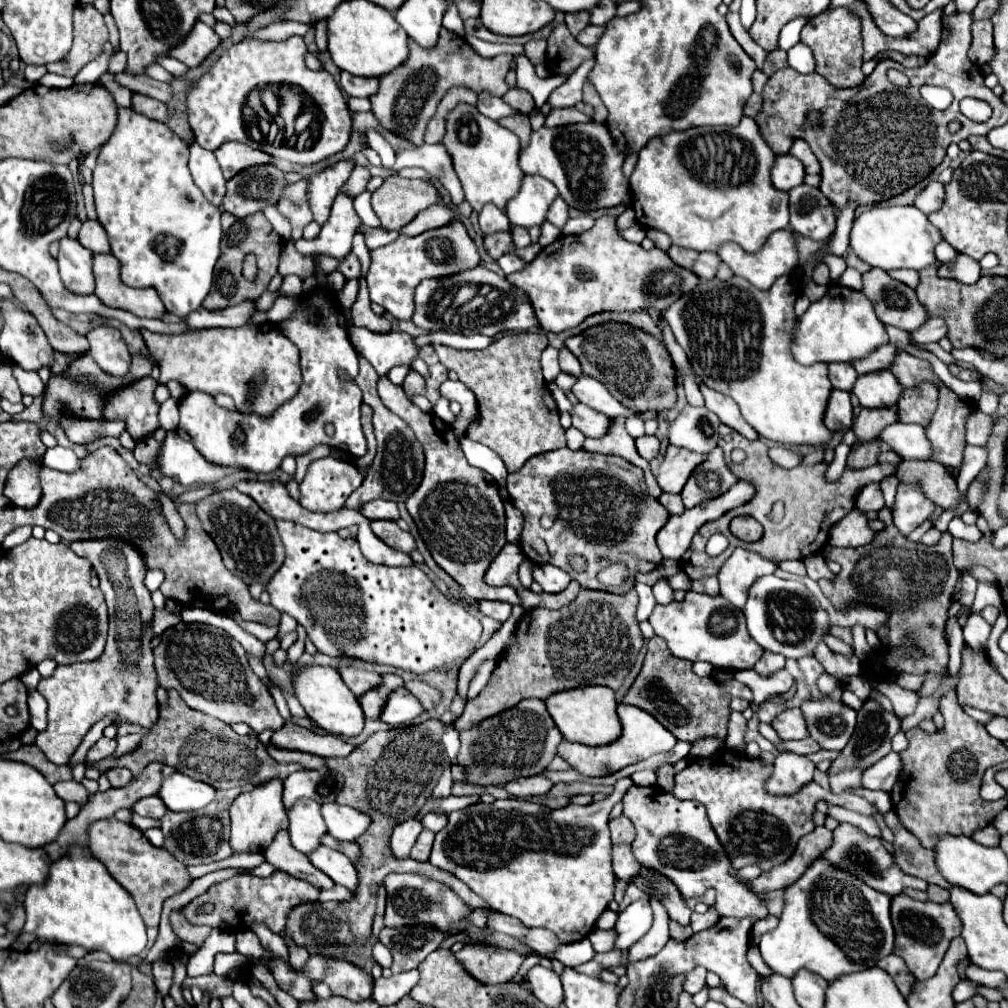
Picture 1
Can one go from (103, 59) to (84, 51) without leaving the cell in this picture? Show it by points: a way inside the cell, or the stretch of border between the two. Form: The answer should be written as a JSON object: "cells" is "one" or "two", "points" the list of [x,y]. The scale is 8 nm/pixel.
{"cells":"two","points":[[74,78],[87,63],[96,59],[104,51]]}

